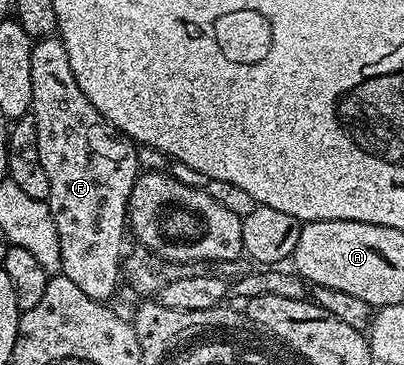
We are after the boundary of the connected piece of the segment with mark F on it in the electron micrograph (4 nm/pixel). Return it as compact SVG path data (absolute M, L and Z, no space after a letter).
M48 37L38 40L32 46L31 60L29 61L31 75L33 77L33 101L29 112L30 118L35 120L37 125L37 153L41 153L41 165L45 165L45 173L49 173L49 197L45 200L48 209L53 213L53 221L57 225L57 237L61 241L61 273L77 285L77 289L82 289L86 295L100 301L111 301L118 289L121 287L121 264L125 259L123 251L123 234L126 236L129 231L129 220L127 217L127 202L133 193L135 180L141 174L141 164L139 161L139 147L134 139L127 138L126 135L115 130L103 114L95 108L93 101L81 93L81 85L77 85L77 77L73 77L73 65L69 65L69 53L65 49L63 40L58 37Z

